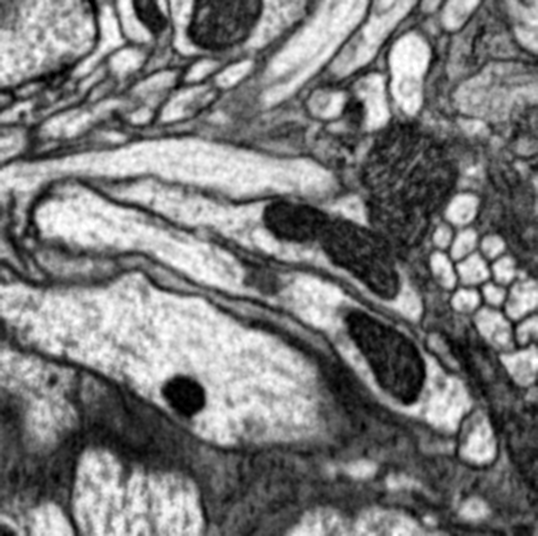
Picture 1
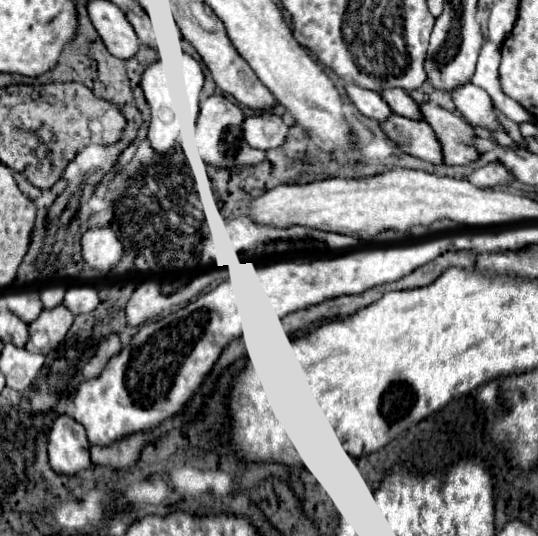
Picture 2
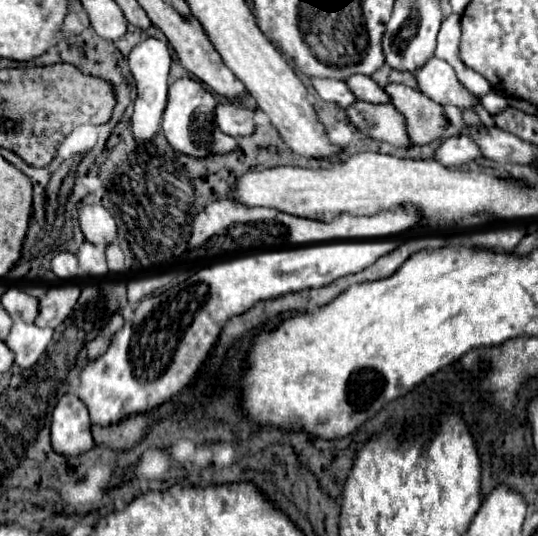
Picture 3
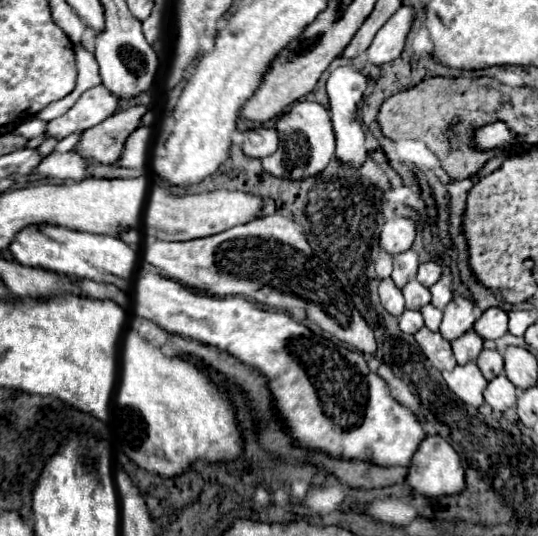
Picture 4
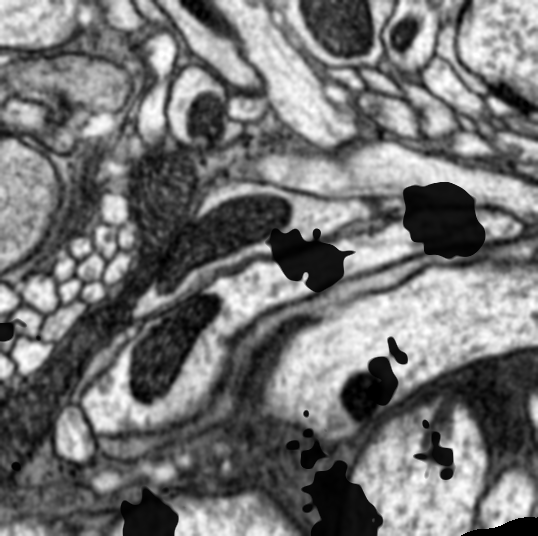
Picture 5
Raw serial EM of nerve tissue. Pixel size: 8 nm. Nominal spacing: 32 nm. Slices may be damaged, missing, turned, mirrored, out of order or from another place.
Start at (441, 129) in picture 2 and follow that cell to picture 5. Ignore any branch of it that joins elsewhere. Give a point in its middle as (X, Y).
(437, 120)

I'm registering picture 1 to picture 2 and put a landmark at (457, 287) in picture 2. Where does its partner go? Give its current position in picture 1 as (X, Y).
(130, 287)

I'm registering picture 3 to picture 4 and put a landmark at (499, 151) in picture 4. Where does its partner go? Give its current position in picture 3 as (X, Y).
(4, 141)

